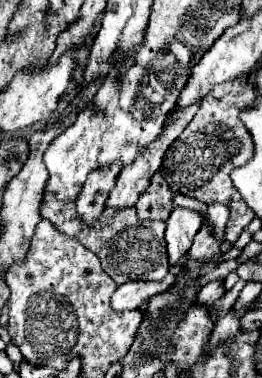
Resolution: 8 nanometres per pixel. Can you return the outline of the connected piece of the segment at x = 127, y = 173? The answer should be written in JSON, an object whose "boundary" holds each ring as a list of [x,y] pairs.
{"boundary":[[[194,103],[194,105],[184,107],[182,111],[178,111],[178,113],[174,115],[174,119],[164,127],[164,131],[162,131],[148,147],[144,147],[144,151],[140,151],[140,155],[138,155],[128,167],[122,167],[122,171],[120,171],[120,175],[118,175],[118,179],[116,179],[116,185],[112,187],[112,191],[110,191],[110,195],[108,195],[108,201],[106,201],[108,207],[122,209],[122,207],[132,207],[132,205],[136,205],[140,193],[144,193],[144,191],[148,189],[150,177],[158,171],[158,167],[160,167],[160,163],[162,163],[162,157],[164,157],[166,149],[168,149],[168,147],[172,145],[172,141],[184,131],[184,127],[192,121],[192,117],[194,117],[196,111],[198,111],[198,105],[200,105],[200,103]]]}

